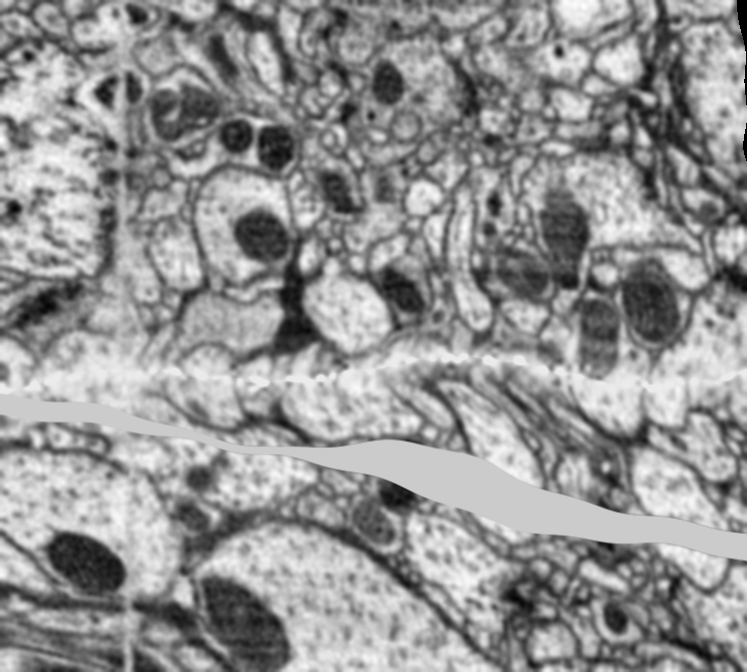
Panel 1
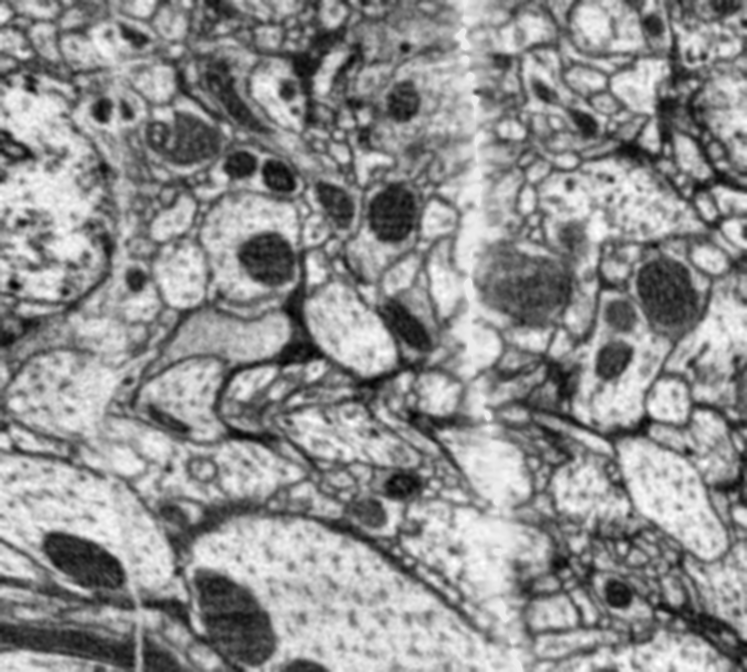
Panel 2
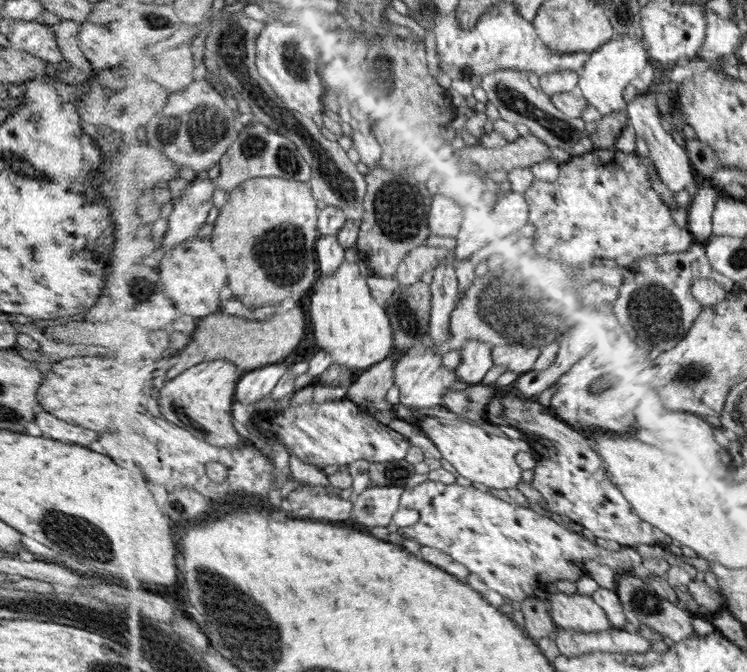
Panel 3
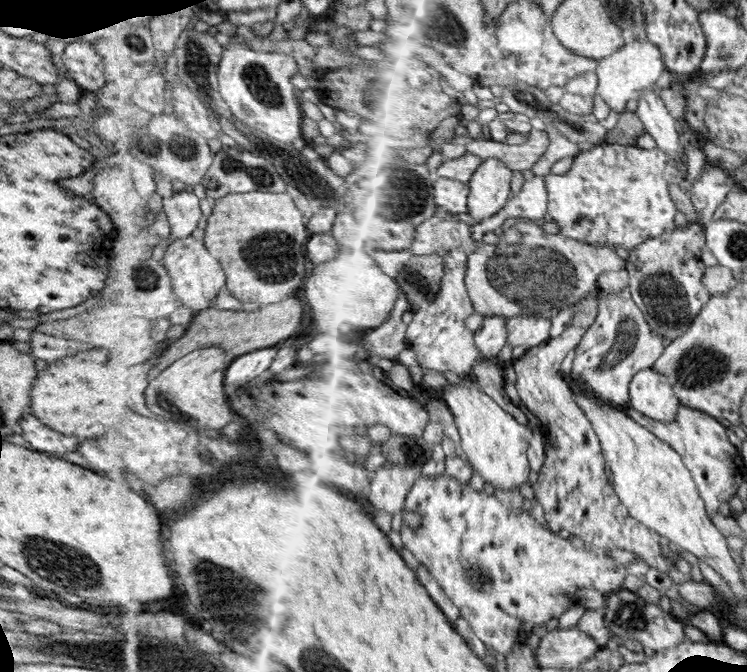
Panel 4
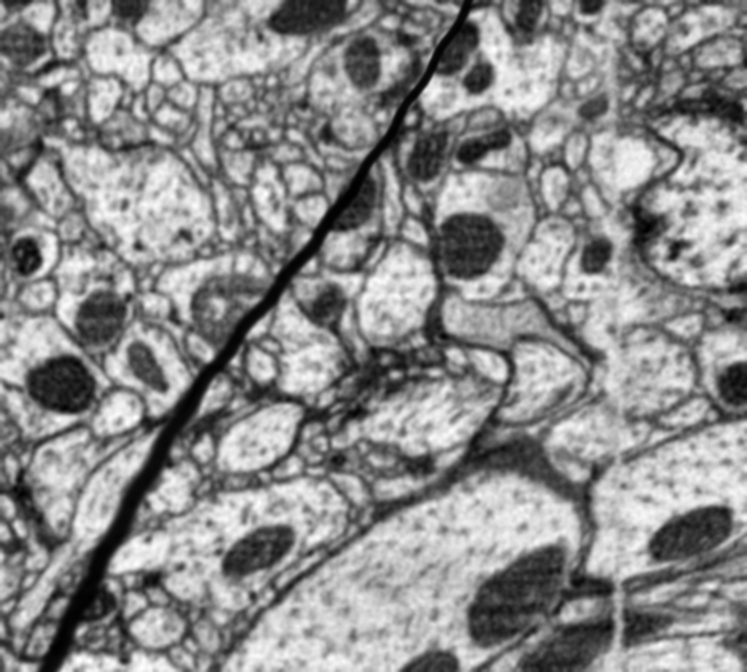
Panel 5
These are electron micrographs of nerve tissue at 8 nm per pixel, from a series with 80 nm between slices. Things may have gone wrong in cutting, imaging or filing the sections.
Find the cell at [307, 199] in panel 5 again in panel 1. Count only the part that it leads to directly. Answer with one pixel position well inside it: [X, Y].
[426, 195]

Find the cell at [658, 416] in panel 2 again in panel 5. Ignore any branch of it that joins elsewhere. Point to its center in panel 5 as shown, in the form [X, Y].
[119, 412]

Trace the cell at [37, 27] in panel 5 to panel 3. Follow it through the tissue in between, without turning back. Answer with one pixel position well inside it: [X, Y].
[723, 37]

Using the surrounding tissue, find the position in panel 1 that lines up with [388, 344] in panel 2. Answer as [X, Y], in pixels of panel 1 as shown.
[381, 309]

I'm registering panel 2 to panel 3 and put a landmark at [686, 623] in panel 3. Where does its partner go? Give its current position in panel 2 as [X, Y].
[659, 615]

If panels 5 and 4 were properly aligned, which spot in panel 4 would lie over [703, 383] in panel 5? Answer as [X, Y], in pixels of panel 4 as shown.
[27, 401]

